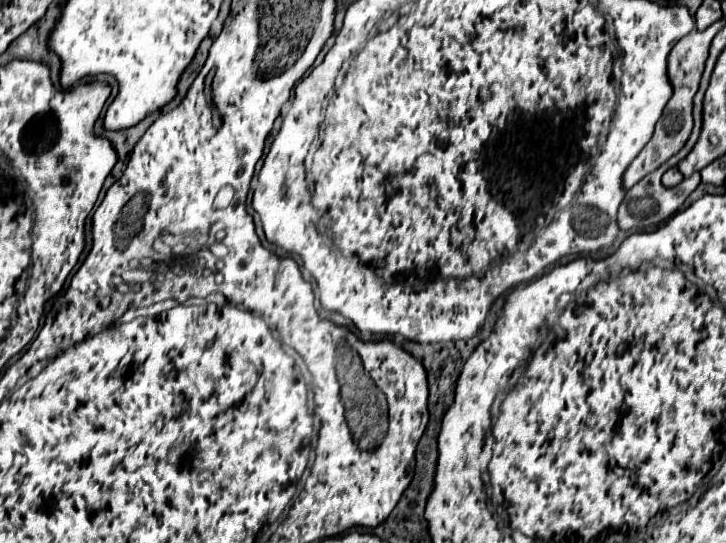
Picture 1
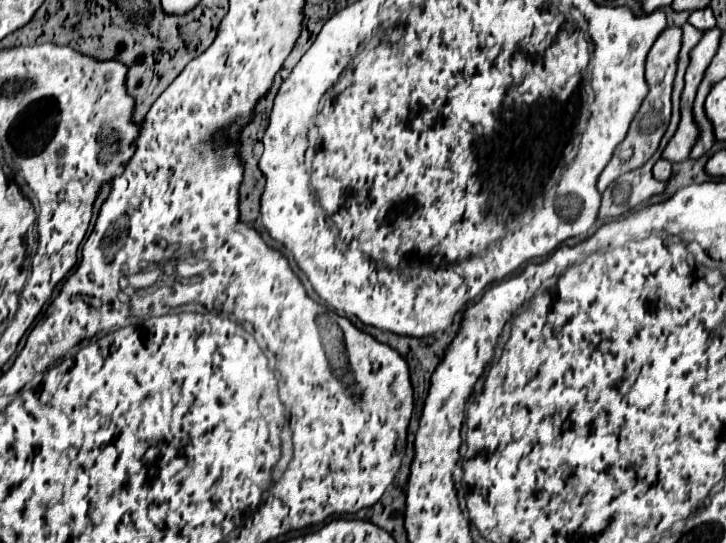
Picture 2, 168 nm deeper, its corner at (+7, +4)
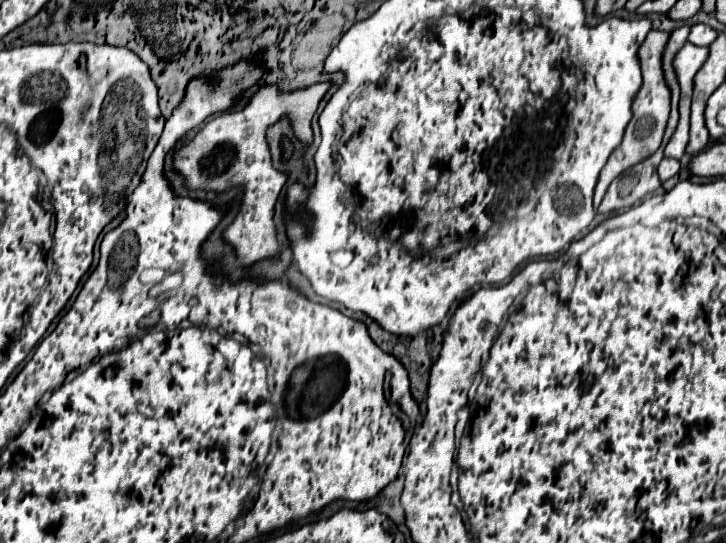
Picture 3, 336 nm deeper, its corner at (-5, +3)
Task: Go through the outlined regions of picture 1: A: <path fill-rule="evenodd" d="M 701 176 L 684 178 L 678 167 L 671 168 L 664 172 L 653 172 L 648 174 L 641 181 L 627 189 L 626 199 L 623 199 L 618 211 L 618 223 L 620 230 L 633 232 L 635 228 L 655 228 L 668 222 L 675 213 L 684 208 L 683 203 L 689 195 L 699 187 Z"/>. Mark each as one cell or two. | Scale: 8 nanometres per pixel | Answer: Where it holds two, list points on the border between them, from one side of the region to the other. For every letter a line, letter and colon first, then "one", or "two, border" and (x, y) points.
A: two, border (662, 176), (661, 182), (666, 187), (672, 187), (684, 179)

